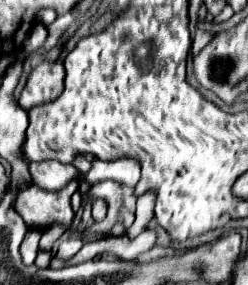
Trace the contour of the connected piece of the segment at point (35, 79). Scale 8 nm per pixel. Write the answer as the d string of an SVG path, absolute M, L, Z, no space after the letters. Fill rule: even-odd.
M60 61L56 63L42 63L36 69L32 69L28 83L18 99L22 109L32 109L40 103L54 101L62 89L64 89L64 65Z

